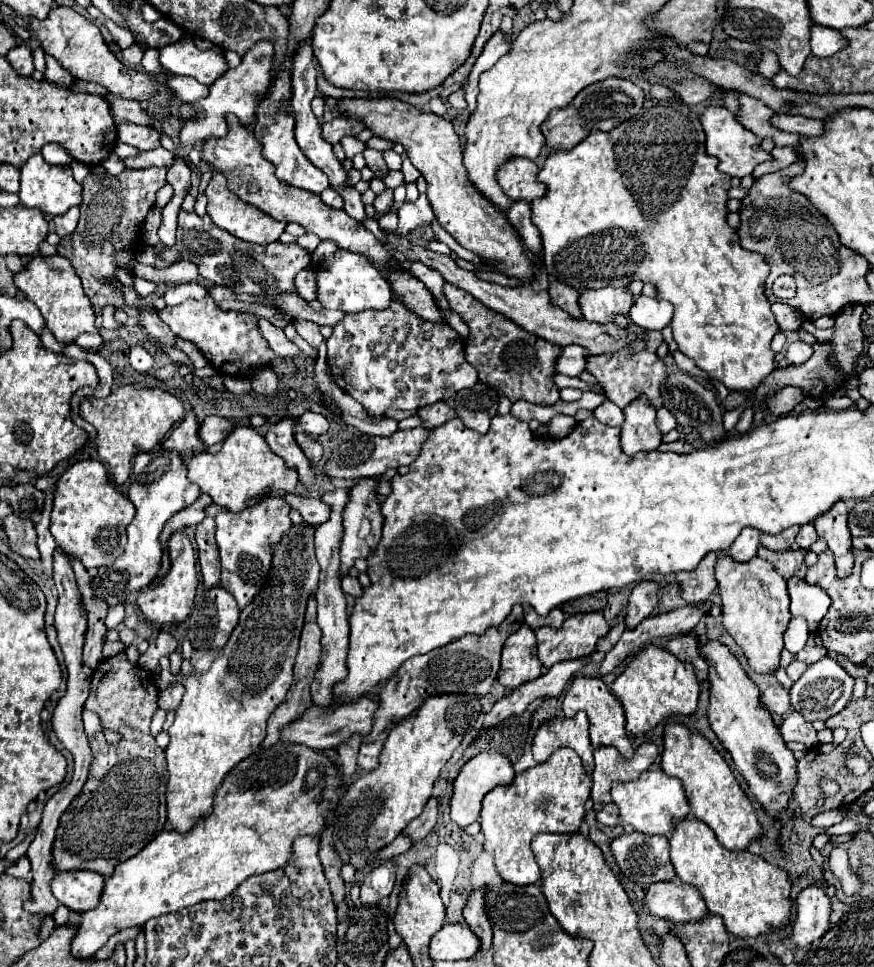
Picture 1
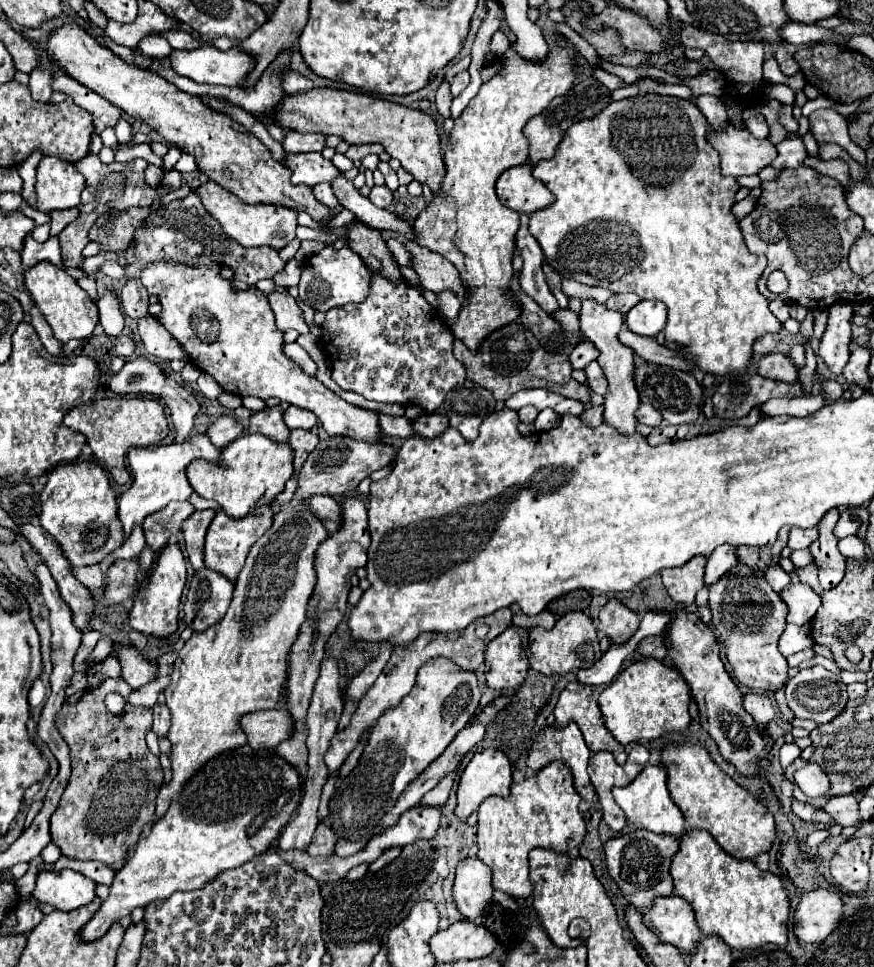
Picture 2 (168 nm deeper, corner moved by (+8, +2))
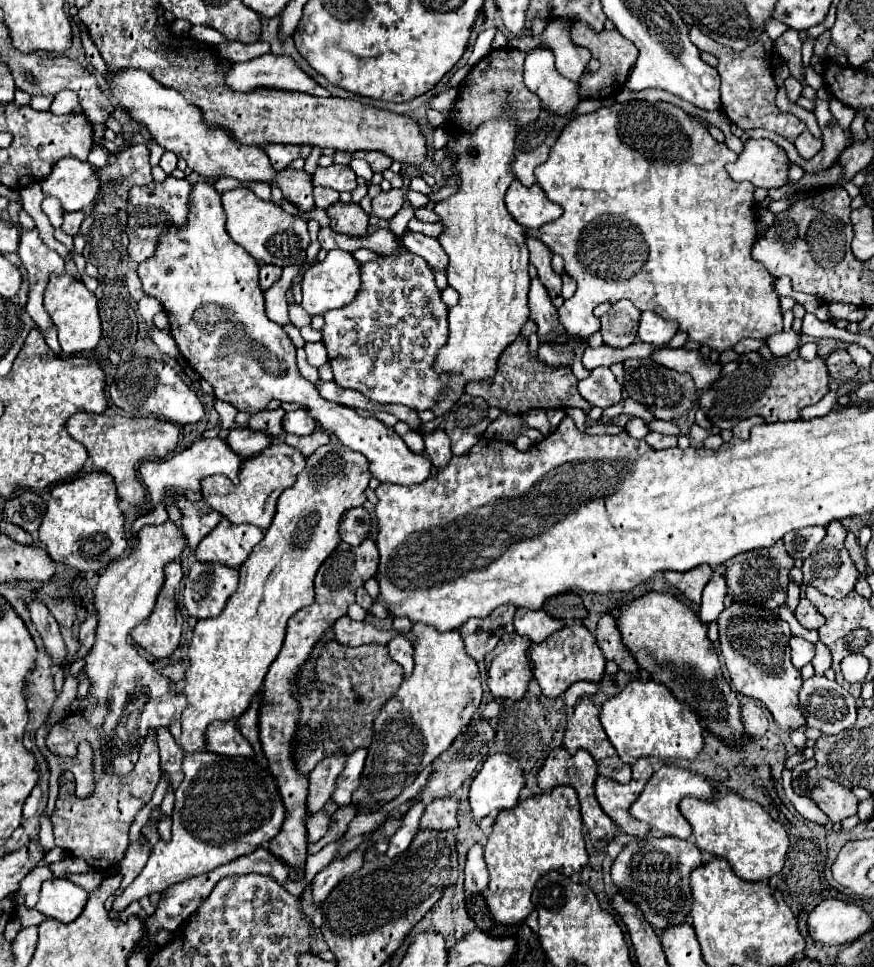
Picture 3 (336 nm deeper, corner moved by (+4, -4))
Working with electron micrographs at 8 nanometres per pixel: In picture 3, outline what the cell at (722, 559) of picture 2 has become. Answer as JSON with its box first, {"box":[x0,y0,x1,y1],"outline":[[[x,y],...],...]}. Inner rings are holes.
{"box":[699,567,727,623],"outline":[[[717,567],[711,581],[703,589],[699,609],[699,619],[703,623],[711,623],[719,617],[719,613],[725,607],[725,595],[727,595],[727,581],[723,579],[723,567]]]}

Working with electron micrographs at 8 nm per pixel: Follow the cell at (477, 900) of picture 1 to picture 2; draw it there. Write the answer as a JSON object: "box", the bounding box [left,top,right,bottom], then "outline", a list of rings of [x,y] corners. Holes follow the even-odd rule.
{"box":[453,857,491,919],"outline":[[[467,857],[457,865],[453,899],[461,915],[467,919],[483,917],[491,903],[491,869],[477,857]]]}

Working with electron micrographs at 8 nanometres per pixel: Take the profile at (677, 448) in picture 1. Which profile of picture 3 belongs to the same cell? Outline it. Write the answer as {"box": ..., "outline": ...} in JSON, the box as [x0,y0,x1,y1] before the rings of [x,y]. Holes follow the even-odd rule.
{"box":[645,433,677,449],"outline":[[[649,433],[645,437],[645,443],[653,449],[669,449],[677,447],[677,437],[675,435],[661,435],[661,433]]]}

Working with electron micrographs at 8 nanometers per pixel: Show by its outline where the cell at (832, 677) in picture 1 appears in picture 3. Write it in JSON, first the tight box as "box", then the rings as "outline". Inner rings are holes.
{"box":[799,675,857,735],"outline":[[[819,675],[803,681],[799,709],[807,719],[807,727],[815,727],[825,735],[837,735],[853,727],[857,719],[855,699],[837,681]]]}

